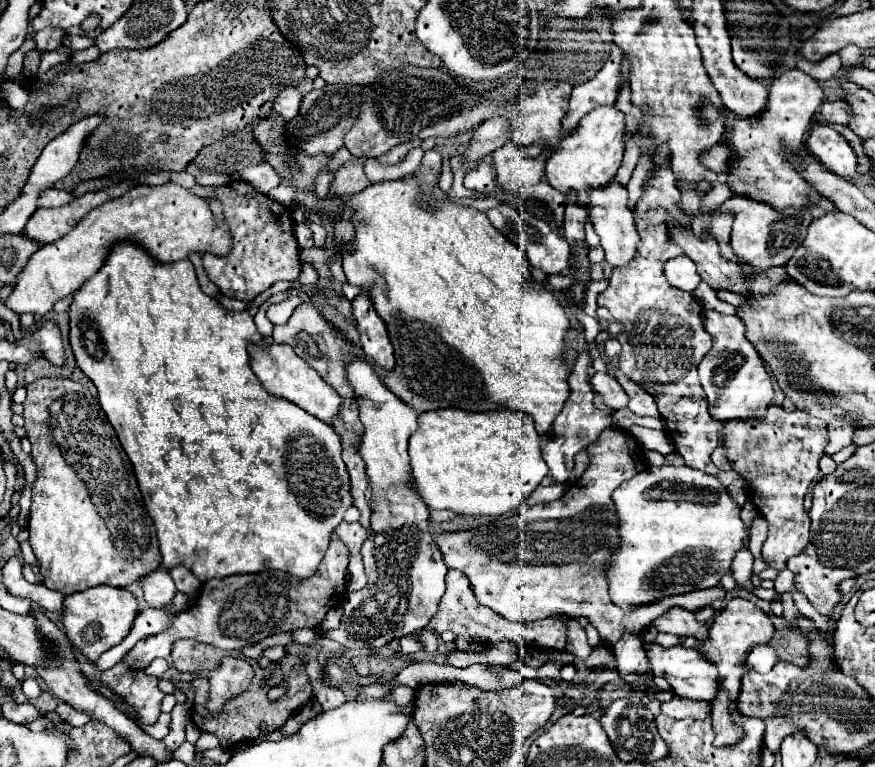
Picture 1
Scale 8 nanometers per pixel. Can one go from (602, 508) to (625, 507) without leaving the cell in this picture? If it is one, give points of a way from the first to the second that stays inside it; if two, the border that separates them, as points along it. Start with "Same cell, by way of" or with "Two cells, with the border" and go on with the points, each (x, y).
Two cells, with the border (648, 466), (629, 481), (622, 483), (612, 495), (615, 503), (615, 512), (618, 513), (619, 519), (619, 545), (607, 564), (606, 573), (609, 588)

